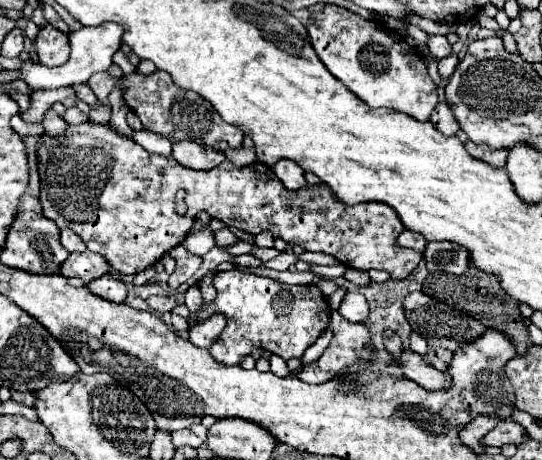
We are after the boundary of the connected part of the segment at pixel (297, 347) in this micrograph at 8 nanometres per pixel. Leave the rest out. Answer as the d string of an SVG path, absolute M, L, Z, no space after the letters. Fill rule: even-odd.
M233 268L215 274L215 290L217 290L215 300L201 306L199 322L207 320L213 314L225 316L227 326L209 348L211 356L223 364L239 364L241 358L251 354L253 348L267 350L271 354L281 356L283 360L301 358L305 350L329 326L331 308L327 304L327 298L321 294L321 290L315 284L289 286L265 276L239 272ZM247 282L257 282L255 294L253 294L253 284L249 290Z

